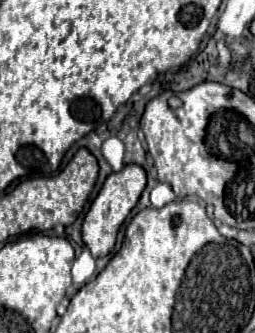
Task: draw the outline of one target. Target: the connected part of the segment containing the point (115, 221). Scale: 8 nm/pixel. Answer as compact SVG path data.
M127 164L123 170L119 172L111 172L107 176L107 180L103 182L97 198L93 200L89 212L85 214L85 220L83 220L83 242L85 246L89 248L91 256L93 258L99 258L99 256L107 256L113 248L115 248L115 240L117 240L117 232L121 228L121 224L125 222L125 218L129 216L129 212L135 208L143 188L147 184L147 176L145 176L145 170L137 164Z

